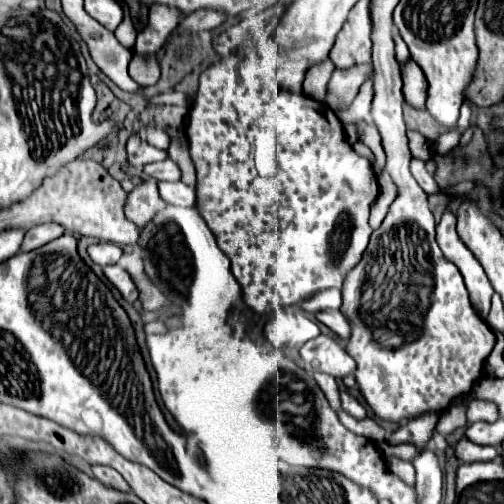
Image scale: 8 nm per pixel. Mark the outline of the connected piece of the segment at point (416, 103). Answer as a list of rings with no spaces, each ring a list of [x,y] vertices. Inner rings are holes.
[[[410,60],[406,66],[402,66],[402,80],[402,92],[408,106],[412,106],[414,110],[424,110],[428,98],[428,82],[424,80],[424,72],[418,68],[416,62]]]

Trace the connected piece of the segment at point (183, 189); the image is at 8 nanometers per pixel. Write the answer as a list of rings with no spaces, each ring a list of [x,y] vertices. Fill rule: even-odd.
[[[160,182],[160,196],[174,206],[194,206],[196,204],[196,190],[186,186],[184,182]]]

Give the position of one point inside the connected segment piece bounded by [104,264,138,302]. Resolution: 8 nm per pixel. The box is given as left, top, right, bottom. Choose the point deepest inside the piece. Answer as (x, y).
(118, 276)

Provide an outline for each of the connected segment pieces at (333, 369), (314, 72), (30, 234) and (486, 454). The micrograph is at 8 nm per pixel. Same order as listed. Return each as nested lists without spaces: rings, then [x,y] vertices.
[[[320,334],[314,340],[308,340],[300,354],[308,366],[312,366],[318,372],[332,374],[334,378],[344,378],[348,374],[354,374],[356,370],[356,362],[346,352],[346,348],[336,338],[324,334]]]
[[[324,60],[322,64],[312,66],[306,72],[304,94],[314,98],[314,100],[318,100],[318,102],[324,102],[326,96],[328,96],[328,82],[330,82],[332,70],[334,70],[334,64],[330,60]]]
[[[40,224],[40,226],[34,226],[26,232],[24,236],[24,242],[20,246],[20,252],[28,252],[28,250],[34,250],[34,248],[40,248],[56,238],[60,238],[64,234],[64,228],[60,224]]]
[[[462,438],[456,446],[456,456],[462,462],[488,462],[488,460],[502,460],[500,446],[482,446],[474,444],[468,438]]]

